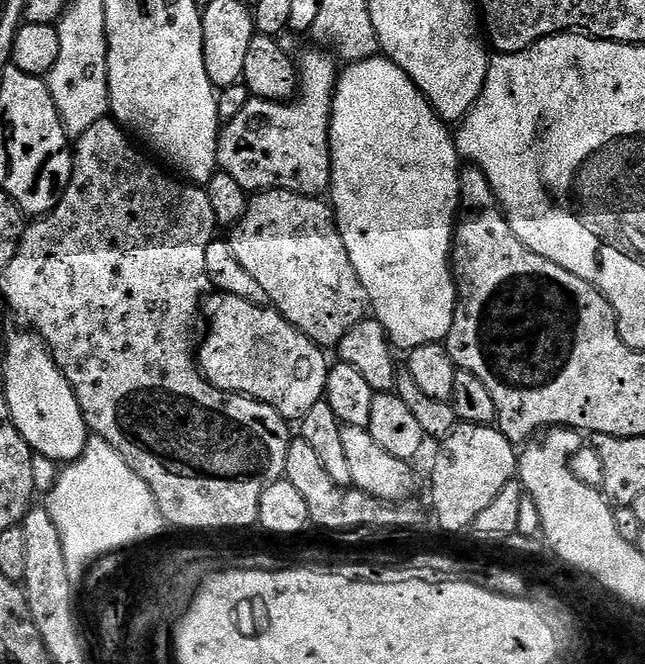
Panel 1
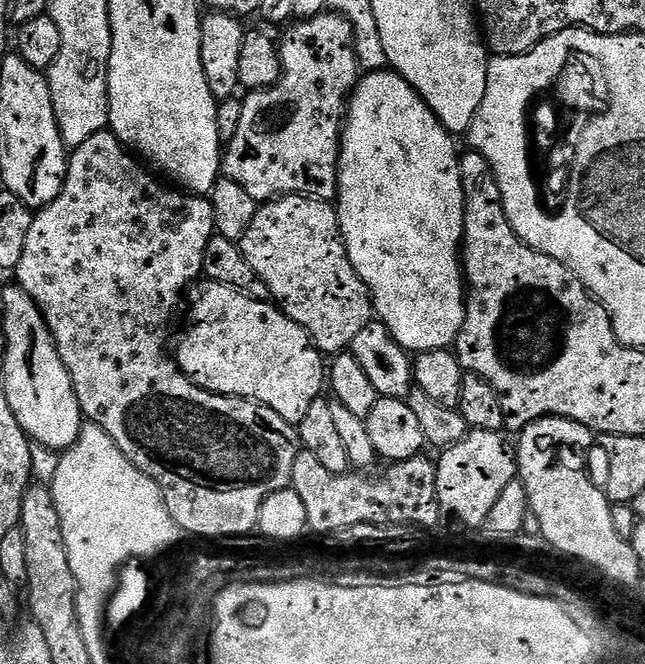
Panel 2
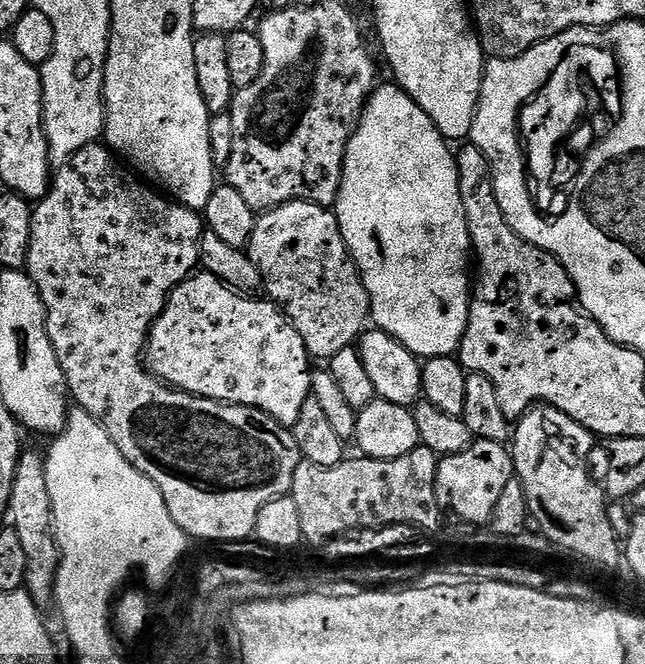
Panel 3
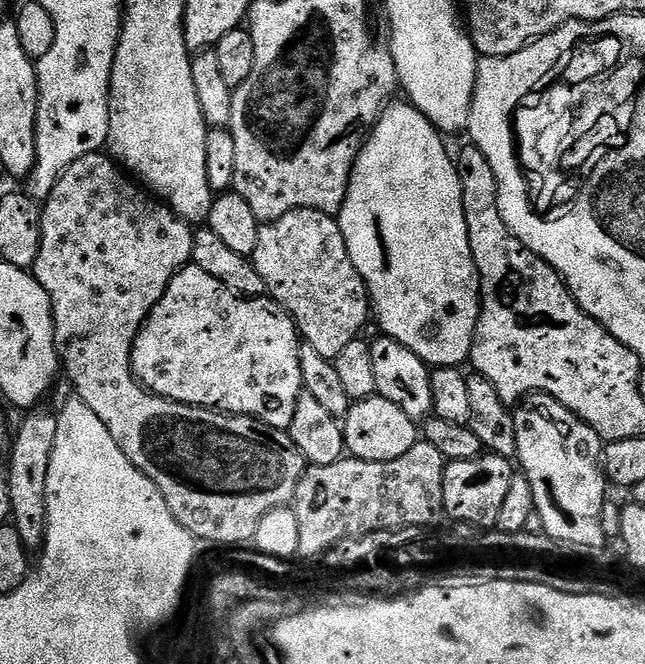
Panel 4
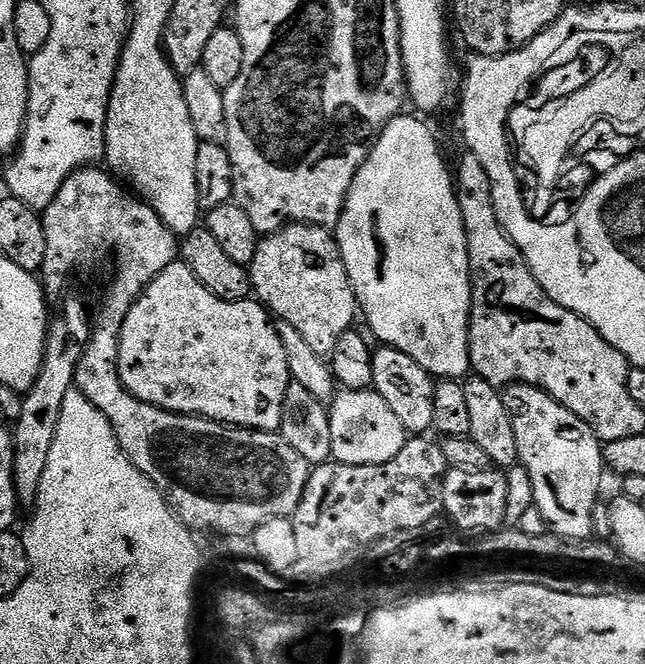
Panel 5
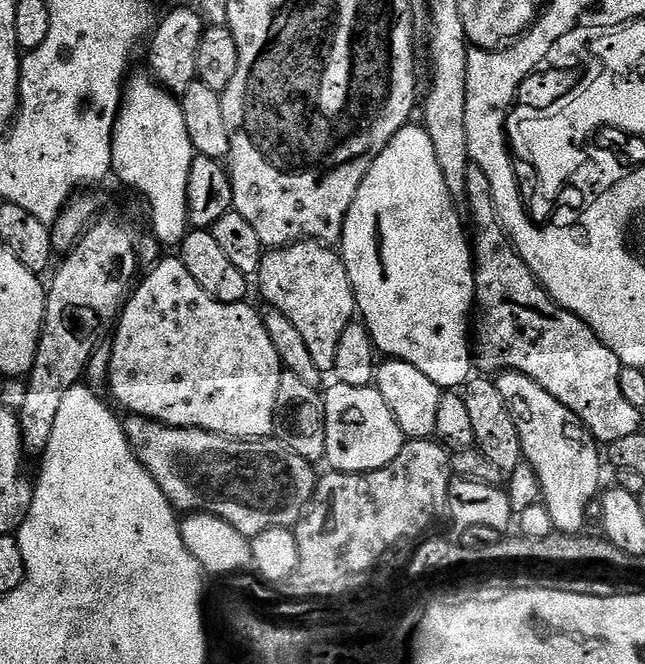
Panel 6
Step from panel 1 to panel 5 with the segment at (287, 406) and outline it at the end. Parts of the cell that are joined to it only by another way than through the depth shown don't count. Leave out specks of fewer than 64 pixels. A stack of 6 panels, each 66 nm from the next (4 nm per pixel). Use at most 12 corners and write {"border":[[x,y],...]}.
{"border":[[183,262],[134,302],[122,386],[279,432],[292,371],[272,313]]}

